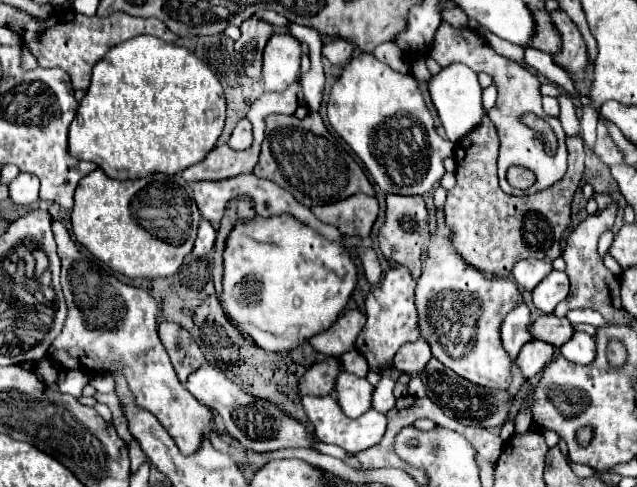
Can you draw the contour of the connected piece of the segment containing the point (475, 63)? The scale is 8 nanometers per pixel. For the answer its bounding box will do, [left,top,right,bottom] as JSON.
[428,22,568,196]

